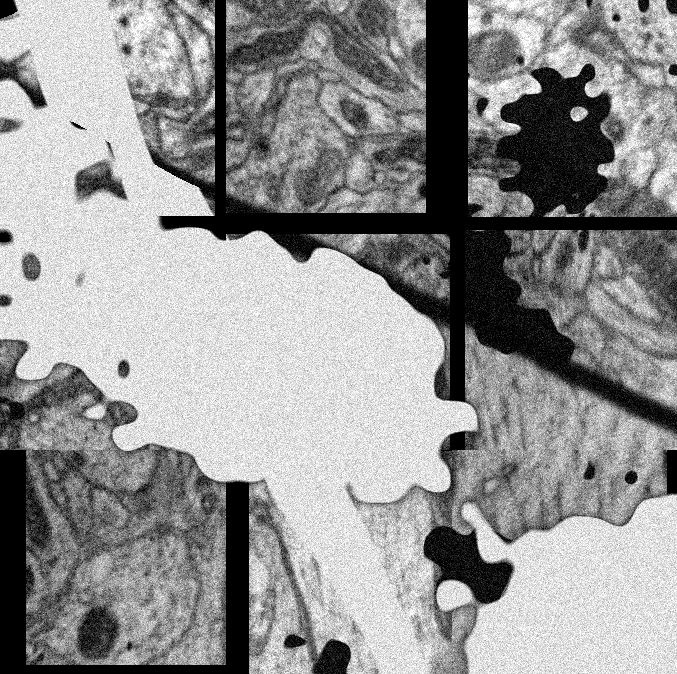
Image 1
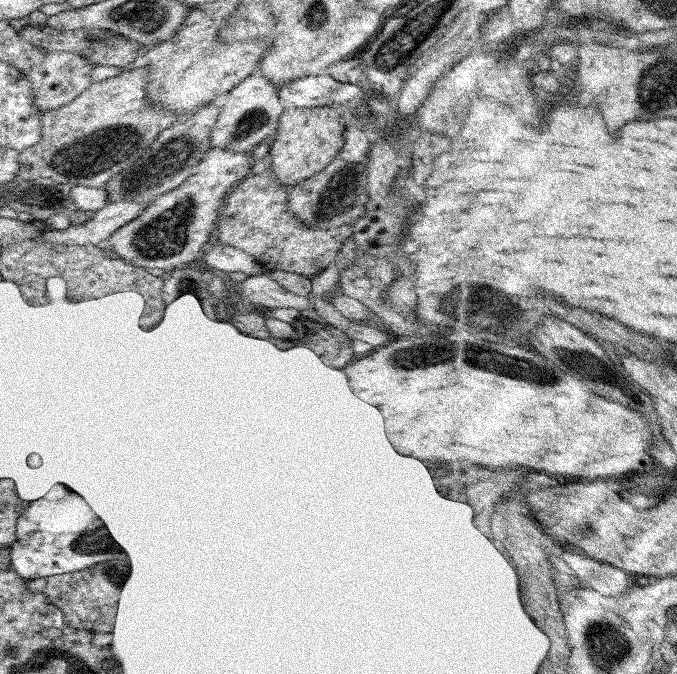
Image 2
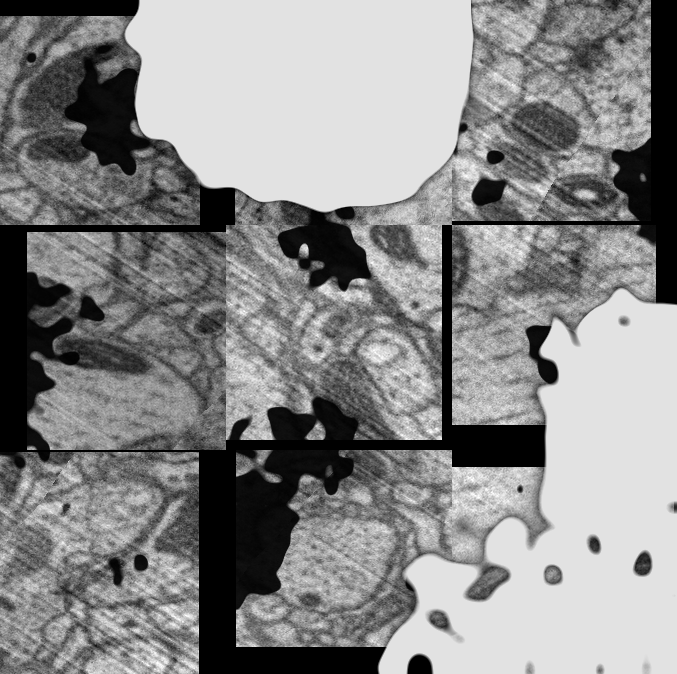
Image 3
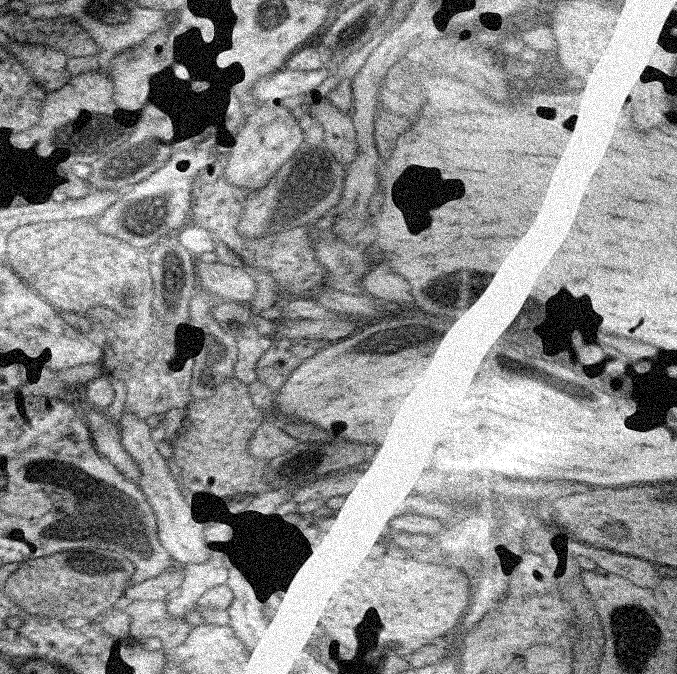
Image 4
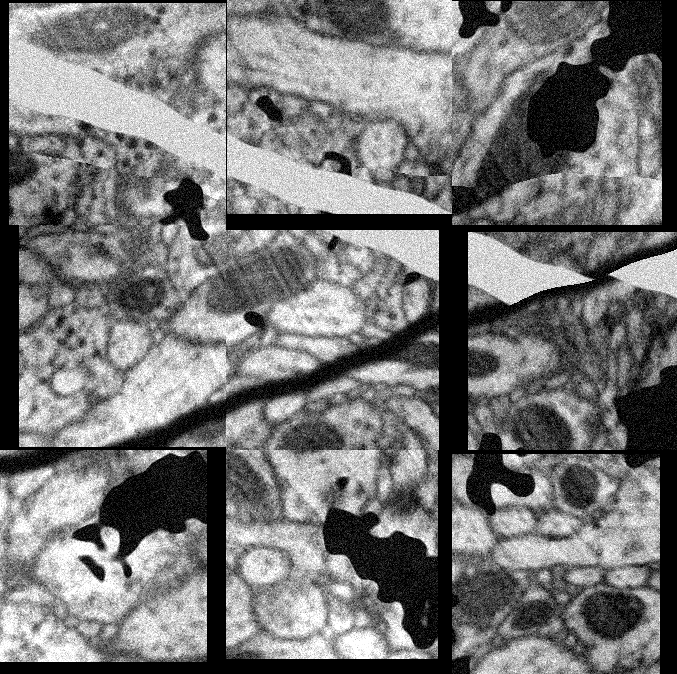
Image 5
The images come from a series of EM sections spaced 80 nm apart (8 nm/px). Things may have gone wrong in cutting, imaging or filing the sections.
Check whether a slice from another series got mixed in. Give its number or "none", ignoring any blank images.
5

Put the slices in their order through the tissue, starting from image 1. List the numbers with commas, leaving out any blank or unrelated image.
1, 3, 4, 2

